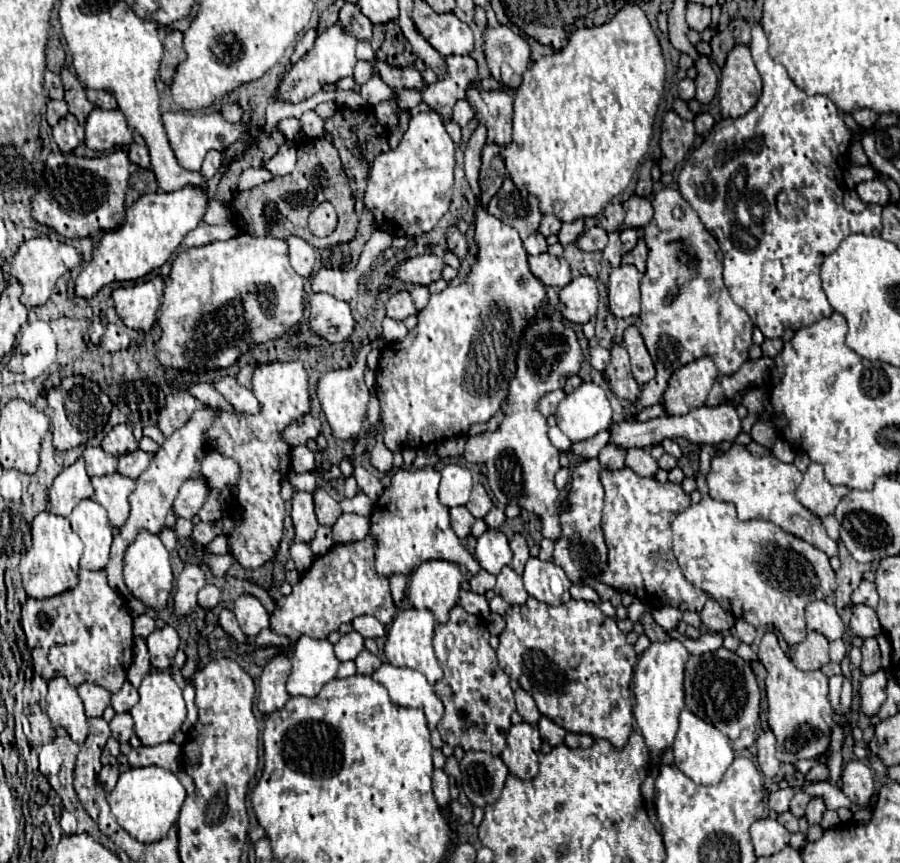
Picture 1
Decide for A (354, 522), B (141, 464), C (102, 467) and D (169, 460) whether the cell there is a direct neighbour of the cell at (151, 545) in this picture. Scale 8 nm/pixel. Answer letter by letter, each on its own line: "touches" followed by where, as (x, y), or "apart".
A: apart
B: apart
C: apart
D: touches (124, 555)

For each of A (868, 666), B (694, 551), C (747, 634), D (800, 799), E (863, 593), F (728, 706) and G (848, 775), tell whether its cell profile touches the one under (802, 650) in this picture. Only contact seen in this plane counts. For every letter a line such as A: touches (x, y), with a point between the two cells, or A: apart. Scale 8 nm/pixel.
A: apart
B: touches (802, 641)
C: apart
D: apart
E: apart
F: apart
G: apart

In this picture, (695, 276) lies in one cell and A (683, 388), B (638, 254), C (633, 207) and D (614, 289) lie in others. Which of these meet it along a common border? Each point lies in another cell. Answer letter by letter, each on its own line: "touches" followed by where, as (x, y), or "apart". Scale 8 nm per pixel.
A: touches (684, 365)
B: touches (646, 251)
C: touches (652, 215)
D: touches (640, 295)

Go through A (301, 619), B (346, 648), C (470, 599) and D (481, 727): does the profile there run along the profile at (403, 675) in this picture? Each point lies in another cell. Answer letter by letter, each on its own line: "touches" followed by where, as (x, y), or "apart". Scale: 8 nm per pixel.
A: apart
B: apart
C: apart
D: touches (442, 704)

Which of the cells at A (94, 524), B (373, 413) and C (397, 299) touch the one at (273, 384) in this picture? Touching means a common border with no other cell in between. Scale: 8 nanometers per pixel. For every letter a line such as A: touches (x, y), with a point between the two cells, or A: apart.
A: apart
B: apart
C: apart

